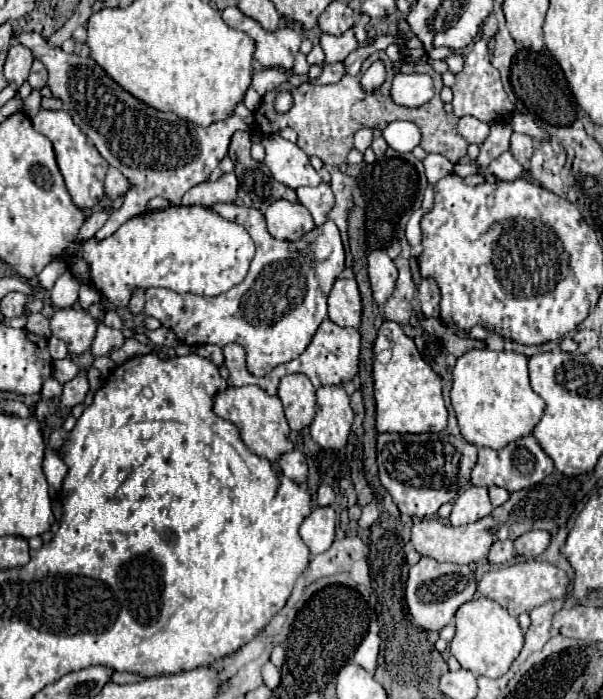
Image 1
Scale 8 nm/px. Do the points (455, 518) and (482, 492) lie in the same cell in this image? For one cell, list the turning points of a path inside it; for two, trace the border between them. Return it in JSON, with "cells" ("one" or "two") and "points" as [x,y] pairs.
{"cells":"one","points":[[469,505]]}

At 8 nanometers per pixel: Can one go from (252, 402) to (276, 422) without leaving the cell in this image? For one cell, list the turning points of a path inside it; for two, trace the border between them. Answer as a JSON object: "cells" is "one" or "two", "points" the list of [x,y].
{"cells":"one","points":[[270,404]]}

